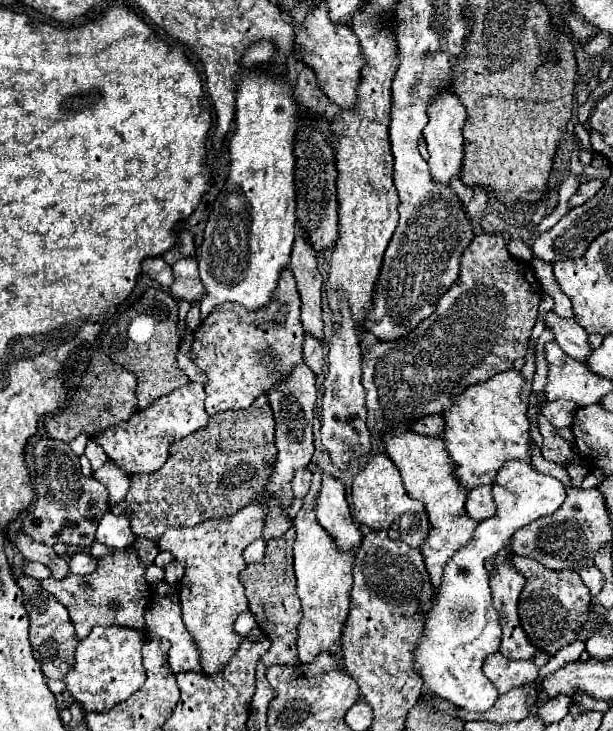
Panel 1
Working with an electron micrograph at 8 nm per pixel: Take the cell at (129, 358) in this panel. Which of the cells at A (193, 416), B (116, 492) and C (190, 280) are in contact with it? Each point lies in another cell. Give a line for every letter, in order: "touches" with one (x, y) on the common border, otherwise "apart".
A: touches (163, 395)
B: apart
C: touches (172, 295)

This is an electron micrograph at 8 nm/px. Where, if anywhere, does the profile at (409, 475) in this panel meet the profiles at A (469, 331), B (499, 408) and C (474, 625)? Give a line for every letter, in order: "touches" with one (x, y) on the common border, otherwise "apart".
A: touches (396, 434)
B: touches (454, 465)
C: touches (455, 553)

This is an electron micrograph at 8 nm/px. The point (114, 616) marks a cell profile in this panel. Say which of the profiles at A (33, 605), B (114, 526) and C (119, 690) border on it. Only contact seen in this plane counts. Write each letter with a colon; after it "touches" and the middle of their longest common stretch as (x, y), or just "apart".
A: touches (63, 605)
B: touches (124, 547)
C: touches (112, 625)

